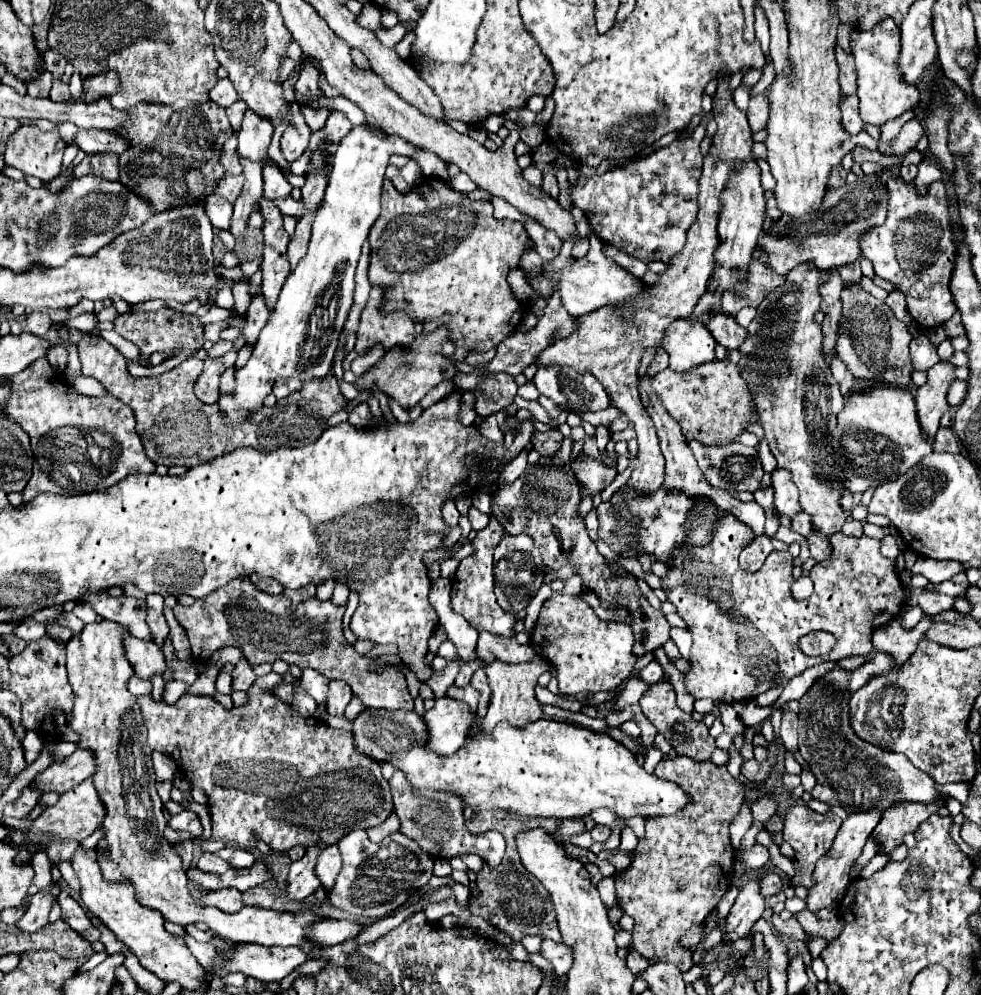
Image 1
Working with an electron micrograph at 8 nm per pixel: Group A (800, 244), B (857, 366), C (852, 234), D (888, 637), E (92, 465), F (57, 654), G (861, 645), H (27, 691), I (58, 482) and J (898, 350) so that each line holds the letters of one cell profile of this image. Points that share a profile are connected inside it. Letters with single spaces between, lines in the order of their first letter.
A C
B J
D
E I
F H
G

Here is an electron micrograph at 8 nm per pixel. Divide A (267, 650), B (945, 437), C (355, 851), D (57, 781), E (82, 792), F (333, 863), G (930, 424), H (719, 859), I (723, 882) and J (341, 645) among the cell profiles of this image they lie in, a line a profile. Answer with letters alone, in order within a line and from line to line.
A J
B
C
D
E
F
G
H I

